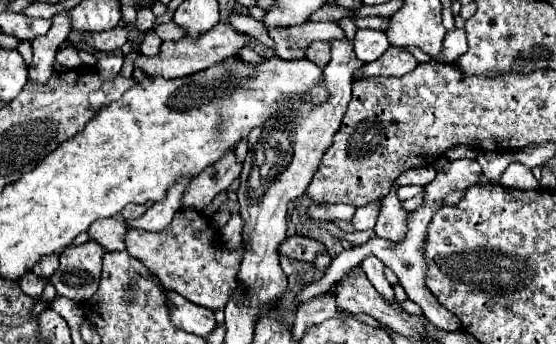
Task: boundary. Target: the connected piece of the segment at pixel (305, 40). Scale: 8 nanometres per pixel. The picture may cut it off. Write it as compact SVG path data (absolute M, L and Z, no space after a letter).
M306 22L292 28L274 28L268 34L276 42L276 56L284 60L300 60L306 58L306 48L312 42L340 40L340 36L344 36L344 30L336 22Z

